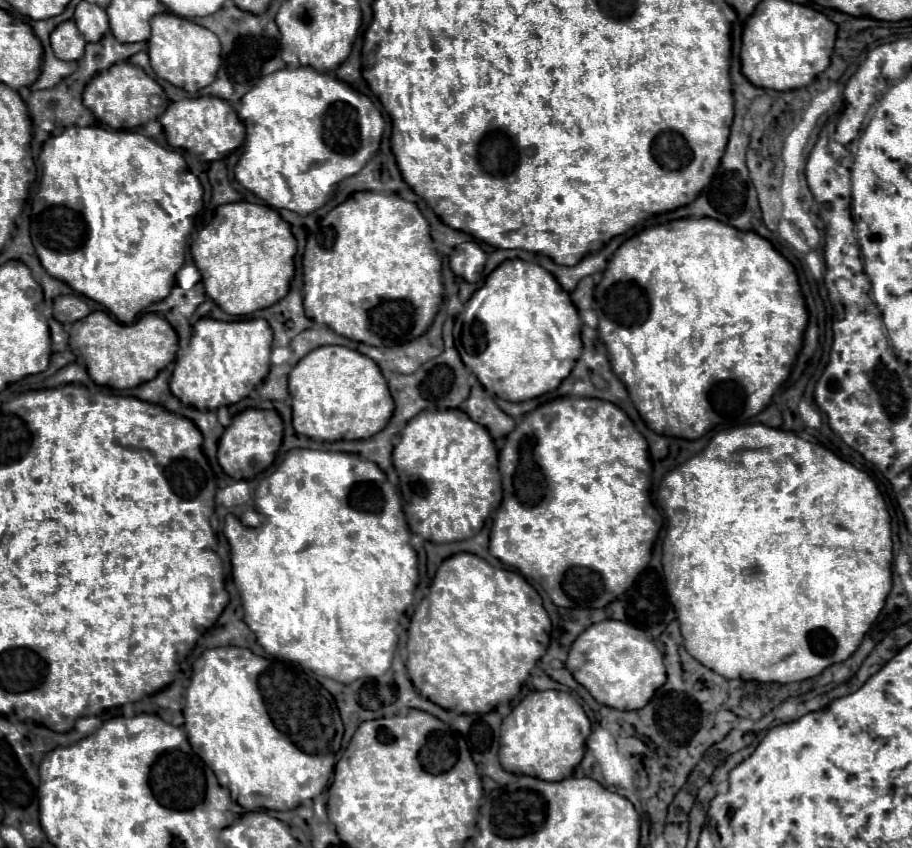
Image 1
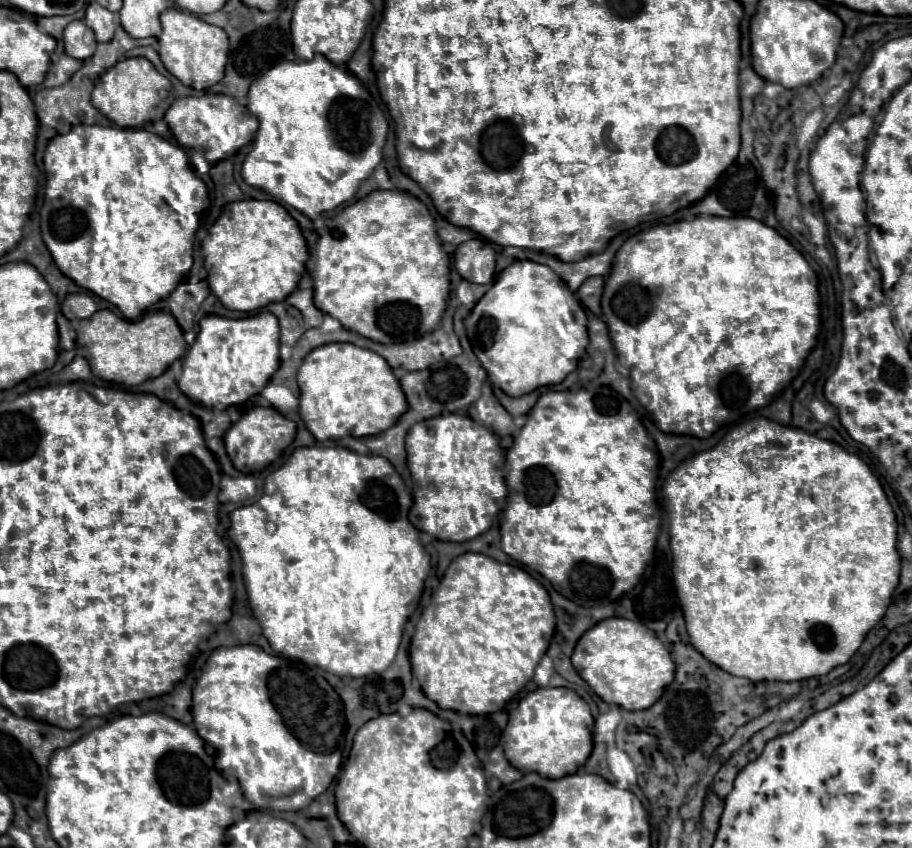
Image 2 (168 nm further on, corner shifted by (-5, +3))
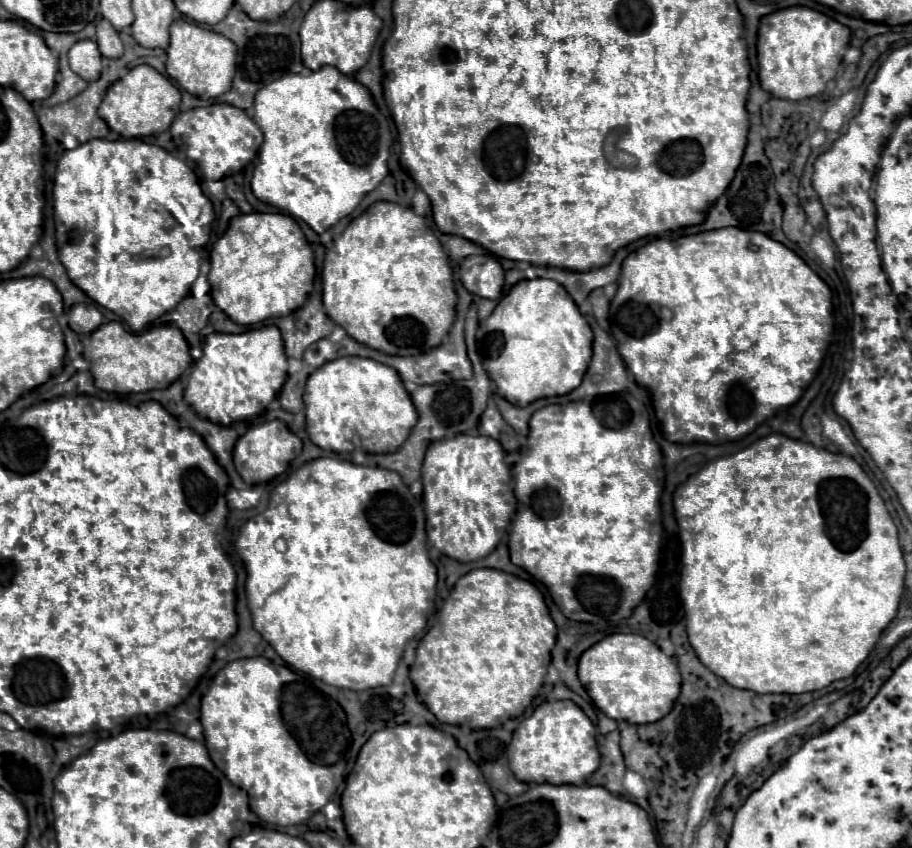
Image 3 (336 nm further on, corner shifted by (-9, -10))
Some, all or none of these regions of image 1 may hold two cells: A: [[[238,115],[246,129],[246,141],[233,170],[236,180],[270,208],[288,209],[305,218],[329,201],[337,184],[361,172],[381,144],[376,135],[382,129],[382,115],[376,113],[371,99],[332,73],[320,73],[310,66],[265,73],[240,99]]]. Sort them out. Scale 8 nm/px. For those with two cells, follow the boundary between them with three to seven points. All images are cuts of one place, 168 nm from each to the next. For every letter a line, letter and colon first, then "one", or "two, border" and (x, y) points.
A: one

